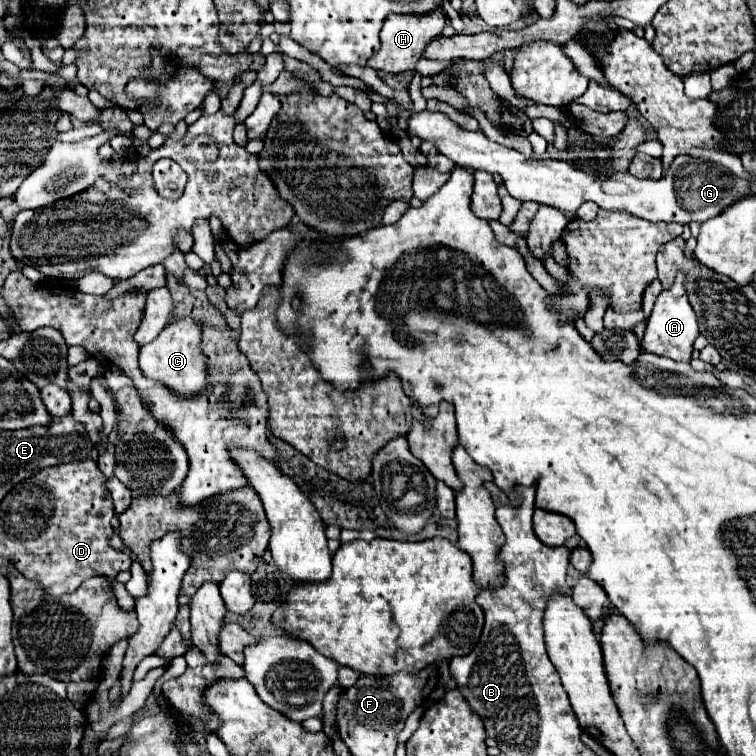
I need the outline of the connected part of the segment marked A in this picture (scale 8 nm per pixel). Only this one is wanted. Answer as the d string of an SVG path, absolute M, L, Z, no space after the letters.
M680 272L676 276L676 282L670 290L664 290L658 298L656 304L650 312L650 318L646 322L646 332L644 332L644 340L642 340L642 350L644 352L652 352L658 356L666 356L672 358L676 362L690 362L692 356L692 344L698 336L698 320L696 314L688 302L686 290L684 290L684 274Z

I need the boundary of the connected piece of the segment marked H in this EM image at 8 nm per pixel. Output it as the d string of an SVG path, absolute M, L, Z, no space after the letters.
M434 10L432 14L424 16L404 16L404 14L388 14L380 32L382 48L368 60L368 66L374 70L384 70L384 72L408 72L416 68L416 62L422 58L426 46L444 30L446 18L440 10Z

